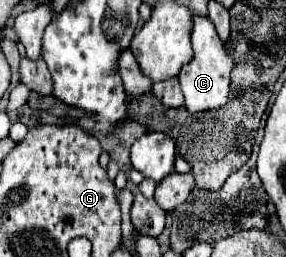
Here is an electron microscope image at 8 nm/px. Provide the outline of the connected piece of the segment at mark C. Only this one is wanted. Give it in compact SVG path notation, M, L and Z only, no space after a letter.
M193 16L191 26L191 44L193 44L193 60L187 62L179 70L179 84L185 96L185 106L191 114L199 114L205 110L223 108L227 104L229 94L229 74L233 70L233 60L225 52L225 46L213 26L213 22L205 16Z

